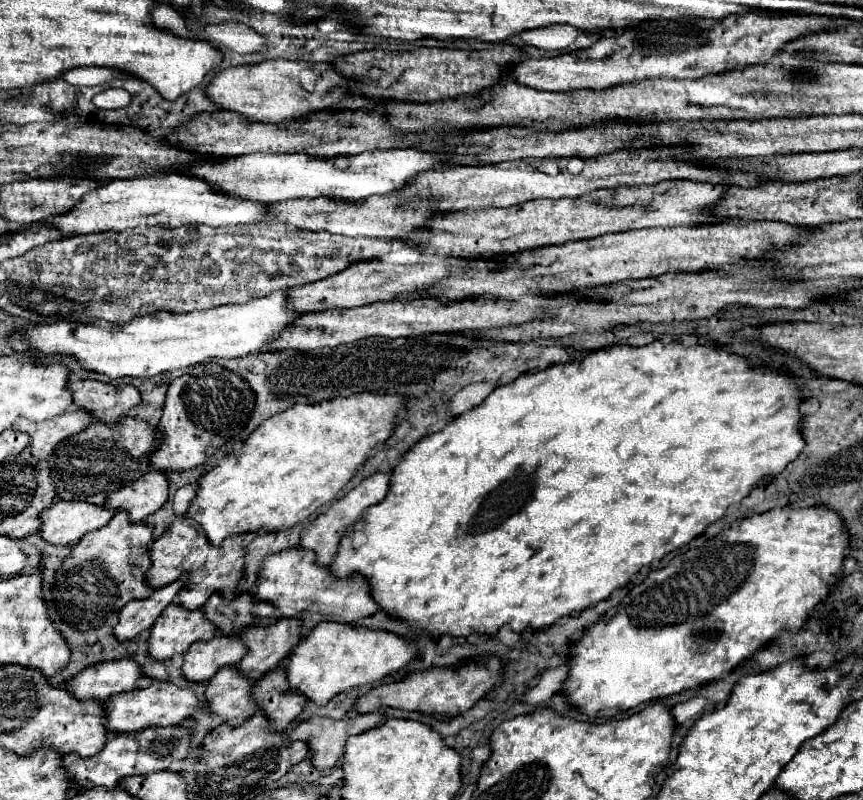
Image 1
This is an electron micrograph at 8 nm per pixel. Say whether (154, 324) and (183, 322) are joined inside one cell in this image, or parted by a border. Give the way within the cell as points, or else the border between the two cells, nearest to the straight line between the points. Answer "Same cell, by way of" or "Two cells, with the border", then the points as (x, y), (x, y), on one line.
Same cell, by way of (169, 327)

